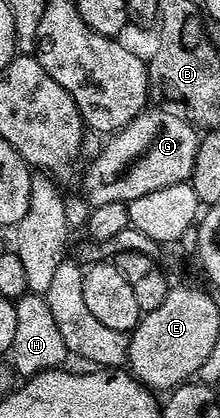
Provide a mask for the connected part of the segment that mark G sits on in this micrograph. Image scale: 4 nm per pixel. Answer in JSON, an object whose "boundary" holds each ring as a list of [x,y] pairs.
{"boundary":[[[153,106],[145,107],[144,111],[139,112],[133,118],[131,122],[126,125],[125,128],[121,128],[119,132],[109,135],[108,140],[104,144],[104,149],[93,158],[88,164],[88,169],[83,169],[82,180],[84,176],[84,196],[89,200],[89,205],[92,208],[97,208],[98,206],[106,206],[106,202],[122,202],[127,204],[128,201],[134,198],[142,198],[142,194],[151,194],[154,190],[162,190],[162,186],[174,186],[175,184],[182,184],[192,179],[192,171],[196,165],[196,155],[198,154],[198,146],[200,145],[200,136],[198,135],[197,129],[193,127],[191,123],[183,116],[184,120],[180,116],[175,116],[172,112],[163,112],[160,108],[152,108]]]}

